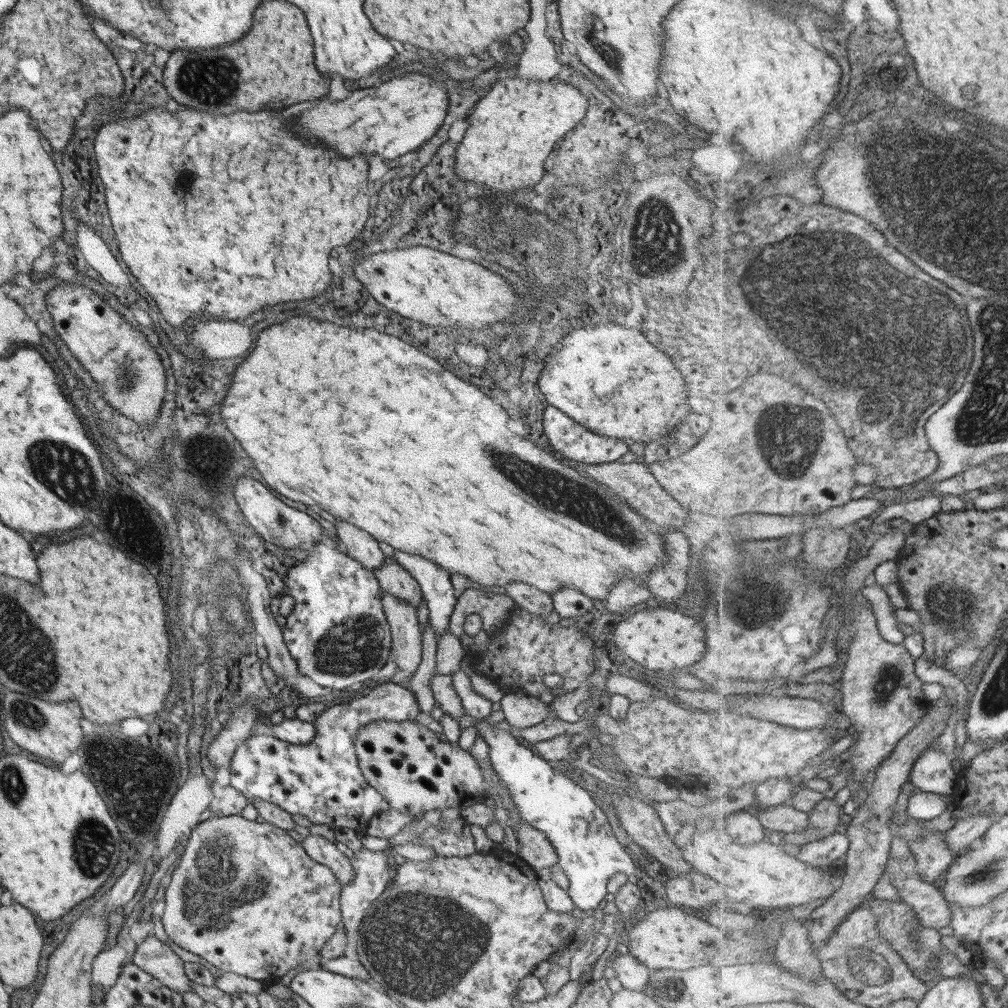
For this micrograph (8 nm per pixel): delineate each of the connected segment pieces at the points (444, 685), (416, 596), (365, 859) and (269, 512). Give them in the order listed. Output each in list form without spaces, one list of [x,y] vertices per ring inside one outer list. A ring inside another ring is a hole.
[[[434,668],[428,682],[433,700],[443,710],[443,714],[449,715],[455,721],[465,715],[461,707],[461,701],[459,701],[459,697],[457,697],[455,690],[452,688],[451,676],[439,675],[439,671]]]
[[[384,557],[381,566],[373,570],[373,574],[383,592],[402,600],[409,606],[418,608],[422,594],[414,578],[396,561]]]
[[[360,850],[354,853],[350,861],[354,870],[354,877],[350,880],[349,884],[343,884],[340,890],[340,922],[341,926],[345,929],[345,934],[351,933],[355,935],[366,910],[388,886],[389,879],[392,876],[388,870],[396,864],[386,861],[384,851]]]
[[[239,478],[234,486],[234,499],[255,534],[269,544],[275,544],[284,550],[297,548],[303,542],[307,542],[307,546],[314,546],[320,542],[319,538],[325,534],[317,521],[306,513],[285,505],[273,496],[263,484],[259,484],[255,480]]]

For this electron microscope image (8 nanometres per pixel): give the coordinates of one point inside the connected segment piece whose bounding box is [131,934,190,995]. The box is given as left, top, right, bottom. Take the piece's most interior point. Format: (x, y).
(154, 957)

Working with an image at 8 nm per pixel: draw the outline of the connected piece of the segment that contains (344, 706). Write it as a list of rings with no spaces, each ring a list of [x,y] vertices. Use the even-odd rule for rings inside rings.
[[[387,680],[378,681],[367,695],[349,701],[333,703],[311,723],[315,728],[315,737],[309,744],[289,744],[276,738],[251,735],[247,740],[235,747],[228,766],[229,786],[241,793],[249,802],[265,801],[291,814],[305,816],[311,823],[326,824],[337,828],[357,826],[357,818],[363,806],[377,806],[375,810],[387,810],[389,806],[375,789],[369,786],[358,767],[354,753],[353,740],[357,736],[357,728],[363,728],[369,722],[385,720],[385,722],[416,722],[419,713],[414,695],[405,685],[398,685]]]

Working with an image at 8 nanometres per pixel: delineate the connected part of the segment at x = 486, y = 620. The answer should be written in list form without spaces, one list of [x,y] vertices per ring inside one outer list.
[[[469,583],[456,599],[454,611],[449,617],[448,632],[459,638],[464,632],[462,624],[465,617],[478,614],[482,620],[481,628],[486,634],[494,634],[506,624],[514,605],[506,593],[485,594],[485,590]]]

